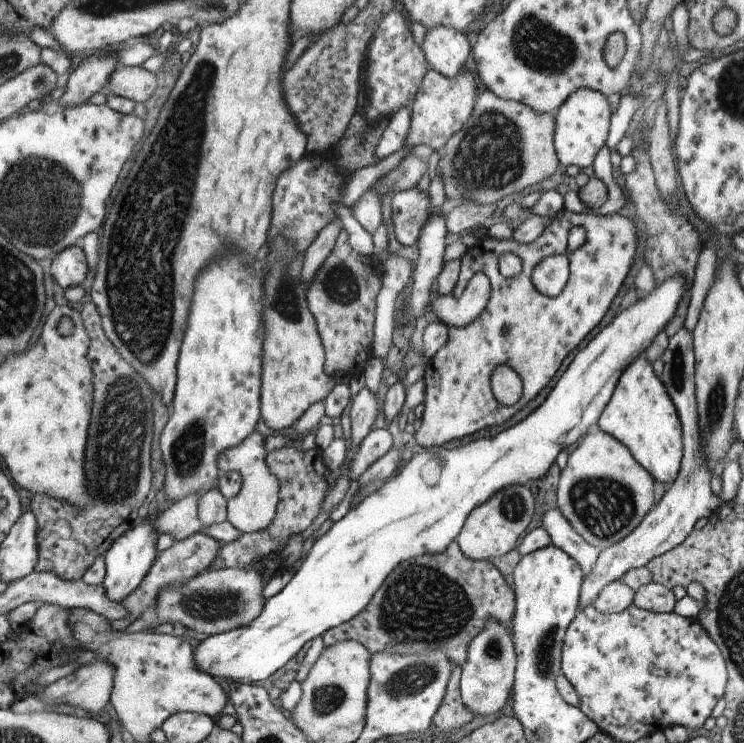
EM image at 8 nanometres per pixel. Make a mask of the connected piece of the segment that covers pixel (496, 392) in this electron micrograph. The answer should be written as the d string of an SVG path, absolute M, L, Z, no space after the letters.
M505 364L495 366L490 374L491 394L499 404L512 406L519 401L523 392L523 384L509 366L505 366Z

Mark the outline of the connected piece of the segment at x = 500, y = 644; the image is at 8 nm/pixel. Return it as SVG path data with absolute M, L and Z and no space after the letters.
M487 616L484 626L467 644L466 658L460 666L461 703L472 713L485 717L496 714L508 705L514 682L516 659L509 629Z

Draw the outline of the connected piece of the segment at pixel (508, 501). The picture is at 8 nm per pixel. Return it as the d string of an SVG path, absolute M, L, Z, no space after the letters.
M519 484L505 486L469 512L454 542L461 554L473 561L487 561L503 557L516 545L517 538L531 522L533 508L533 496L531 496L529 488Z

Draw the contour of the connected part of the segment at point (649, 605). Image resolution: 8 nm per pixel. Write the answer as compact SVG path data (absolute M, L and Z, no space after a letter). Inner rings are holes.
M650 581L639 586L632 597L632 604L653 613L672 613L676 599L671 588Z

